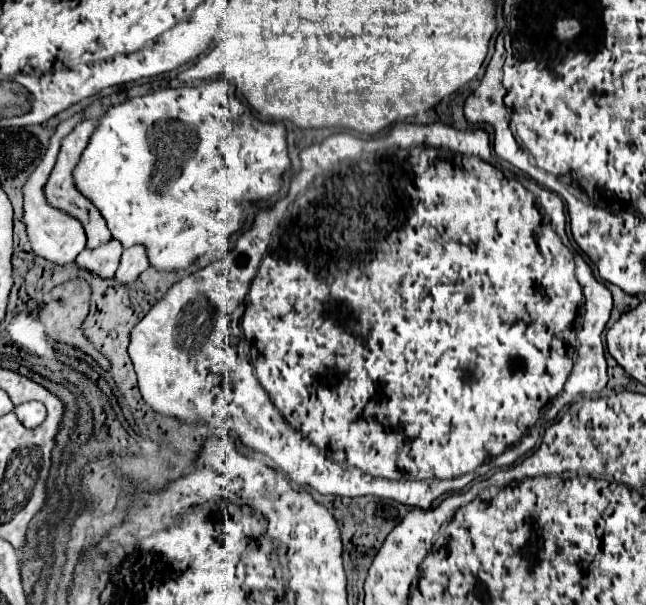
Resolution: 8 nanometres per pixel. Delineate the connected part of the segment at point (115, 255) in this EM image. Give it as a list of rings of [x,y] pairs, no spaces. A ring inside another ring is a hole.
[[[112,238],[110,242],[90,250],[82,250],[76,258],[76,264],[88,272],[98,274],[100,278],[112,278],[120,266],[120,256],[122,256],[124,248],[120,246],[120,242],[116,238]]]

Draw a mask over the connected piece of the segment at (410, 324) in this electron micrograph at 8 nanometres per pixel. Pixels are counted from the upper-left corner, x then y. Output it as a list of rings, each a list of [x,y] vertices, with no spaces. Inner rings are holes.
[[[438,122],[438,124],[426,124],[426,126],[406,124],[406,128],[404,128],[404,124],[402,124],[402,126],[396,124],[396,126],[390,130],[390,134],[386,134],[384,138],[374,138],[374,140],[360,140],[360,138],[352,138],[352,136],[350,136],[350,138],[348,138],[348,136],[346,136],[346,138],[336,138],[336,136],[340,136],[340,134],[334,134],[332,138],[326,140],[328,144],[326,144],[324,150],[322,150],[326,156],[322,154],[320,158],[314,158],[314,154],[320,150],[318,144],[316,144],[316,146],[308,146],[308,148],[304,148],[304,150],[301,151],[299,155],[301,169],[298,174],[292,176],[287,195],[280,198],[278,202],[274,203],[270,208],[258,210],[258,212],[256,212],[256,218],[254,218],[254,222],[252,222],[252,228],[246,230],[246,232],[242,232],[242,234],[238,236],[234,248],[230,250],[230,254],[228,254],[226,258],[216,260],[216,262],[212,262],[212,264],[208,264],[208,266],[196,270],[196,272],[190,274],[190,276],[184,276],[182,280],[178,280],[176,284],[172,284],[172,286],[168,288],[168,292],[164,294],[164,298],[160,298],[160,300],[150,308],[150,312],[148,312],[148,314],[146,314],[134,328],[132,328],[132,332],[130,332],[130,358],[132,358],[134,370],[136,370],[136,374],[138,374],[138,386],[140,386],[140,392],[142,392],[142,396],[144,396],[146,404],[148,404],[154,412],[158,412],[158,414],[162,414],[162,416],[176,418],[176,420],[180,420],[180,422],[184,422],[184,424],[214,424],[214,428],[222,428],[222,426],[224,426],[228,432],[232,432],[232,434],[236,434],[236,436],[240,438],[240,442],[242,442],[244,448],[256,452],[256,454],[266,456],[274,466],[278,466],[280,470],[284,470],[284,472],[292,478],[292,482],[296,482],[298,486],[310,486],[312,490],[316,490],[316,492],[320,492],[320,494],[323,495],[356,498],[356,496],[372,494],[372,496],[380,496],[380,498],[390,498],[390,500],[396,500],[396,502],[414,506],[414,508],[430,508],[432,502],[438,500],[442,494],[454,492],[454,490],[462,490],[466,484],[470,484],[472,480],[476,480],[476,478],[478,478],[478,470],[476,470],[476,468],[488,464],[490,460],[498,458],[498,456],[504,454],[506,450],[516,448],[516,446],[522,442],[522,438],[526,438],[526,436],[530,434],[530,430],[534,428],[534,424],[538,422],[538,414],[540,414],[552,400],[556,400],[556,396],[558,396],[560,392],[562,392],[562,396],[558,398],[558,404],[556,404],[556,406],[550,404],[550,414],[554,412],[554,408],[558,408],[558,412],[560,412],[562,406],[572,403],[579,395],[598,394],[598,392],[606,386],[608,374],[606,374],[606,358],[604,358],[602,332],[604,332],[606,322],[608,322],[608,318],[610,318],[611,315],[612,294],[610,294],[610,290],[608,290],[602,282],[598,282],[598,280],[594,278],[592,268],[590,268],[584,260],[582,260],[582,262],[576,262],[576,276],[574,276],[574,256],[572,256],[572,252],[562,244],[562,240],[558,238],[558,234],[552,230],[552,224],[550,224],[550,218],[564,218],[564,202],[562,202],[554,192],[550,192],[550,190],[546,190],[546,188],[542,188],[542,202],[538,202],[538,198],[536,198],[530,190],[526,190],[518,180],[506,178],[506,176],[502,174],[502,170],[492,162],[490,136],[488,136],[486,130],[482,130],[482,128],[480,128],[480,130],[458,130],[458,128],[450,126],[450,124]],[[279,209],[288,209],[288,214],[286,214],[286,218],[284,218],[282,224],[280,224],[280,232],[274,236],[274,240],[272,240],[272,244],[270,244],[270,236],[272,236],[272,232],[276,231],[277,226],[279,225],[278,213],[276,212]],[[582,302],[584,302],[584,324],[582,324],[582,330],[580,330],[578,340],[576,340],[576,330],[578,330],[578,318],[580,318],[580,306],[582,306]],[[244,338],[248,338],[248,342],[250,342],[250,352],[248,352],[250,358],[248,358],[248,354],[246,354]]]

